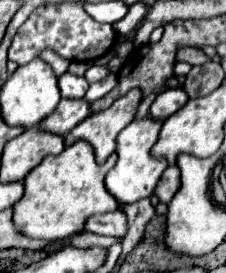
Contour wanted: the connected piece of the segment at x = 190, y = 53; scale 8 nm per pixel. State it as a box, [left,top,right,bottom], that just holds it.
[176,47,210,66]

